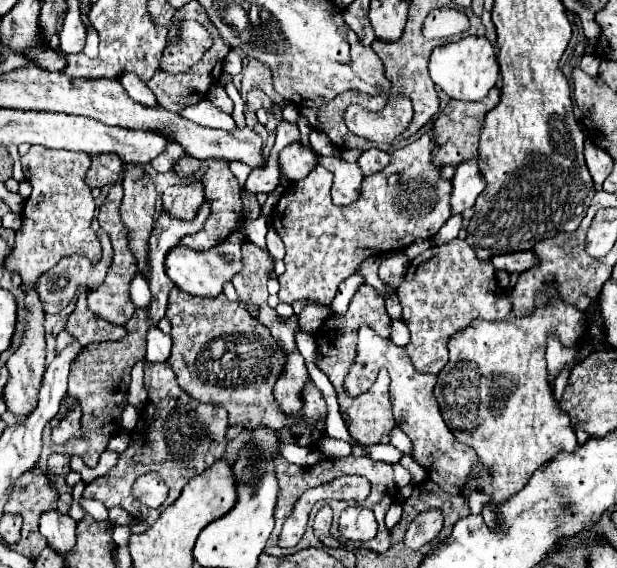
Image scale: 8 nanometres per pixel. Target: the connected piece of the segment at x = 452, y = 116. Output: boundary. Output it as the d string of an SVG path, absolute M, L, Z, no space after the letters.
M494 86L490 94L480 102L456 102L456 100L448 102L448 106L440 112L440 116L434 120L434 126L432 126L432 132L438 140L438 148L434 154L434 160L438 166L444 166L444 164L458 166L460 162L474 158L478 154L478 140L480 140L480 130L484 126L484 116L498 104L498 100L500 100L500 88Z

